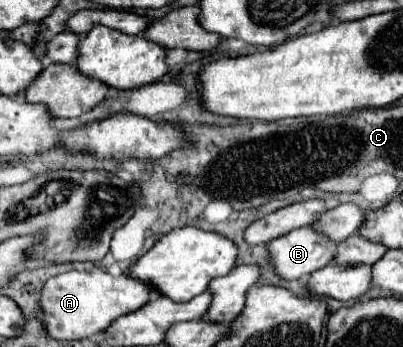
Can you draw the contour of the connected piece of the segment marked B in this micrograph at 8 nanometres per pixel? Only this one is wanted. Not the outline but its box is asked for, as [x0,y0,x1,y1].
[270,225,334,281]

